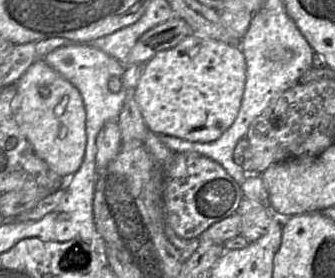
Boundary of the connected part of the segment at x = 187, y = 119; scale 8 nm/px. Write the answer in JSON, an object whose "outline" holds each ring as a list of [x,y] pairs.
{"outline":[[[191,33],[175,47],[158,52],[144,65],[143,74],[134,89],[134,98],[141,110],[142,116],[149,130],[158,135],[169,135],[187,141],[209,143],[217,140],[232,125],[236,119],[244,94],[246,83],[246,61],[240,46],[224,43],[215,39]]]}

